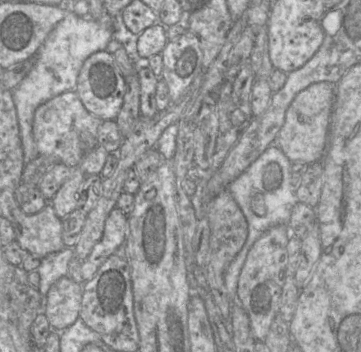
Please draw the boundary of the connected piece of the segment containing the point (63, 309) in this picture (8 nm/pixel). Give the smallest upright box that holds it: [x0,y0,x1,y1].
[45,276,83,331]

